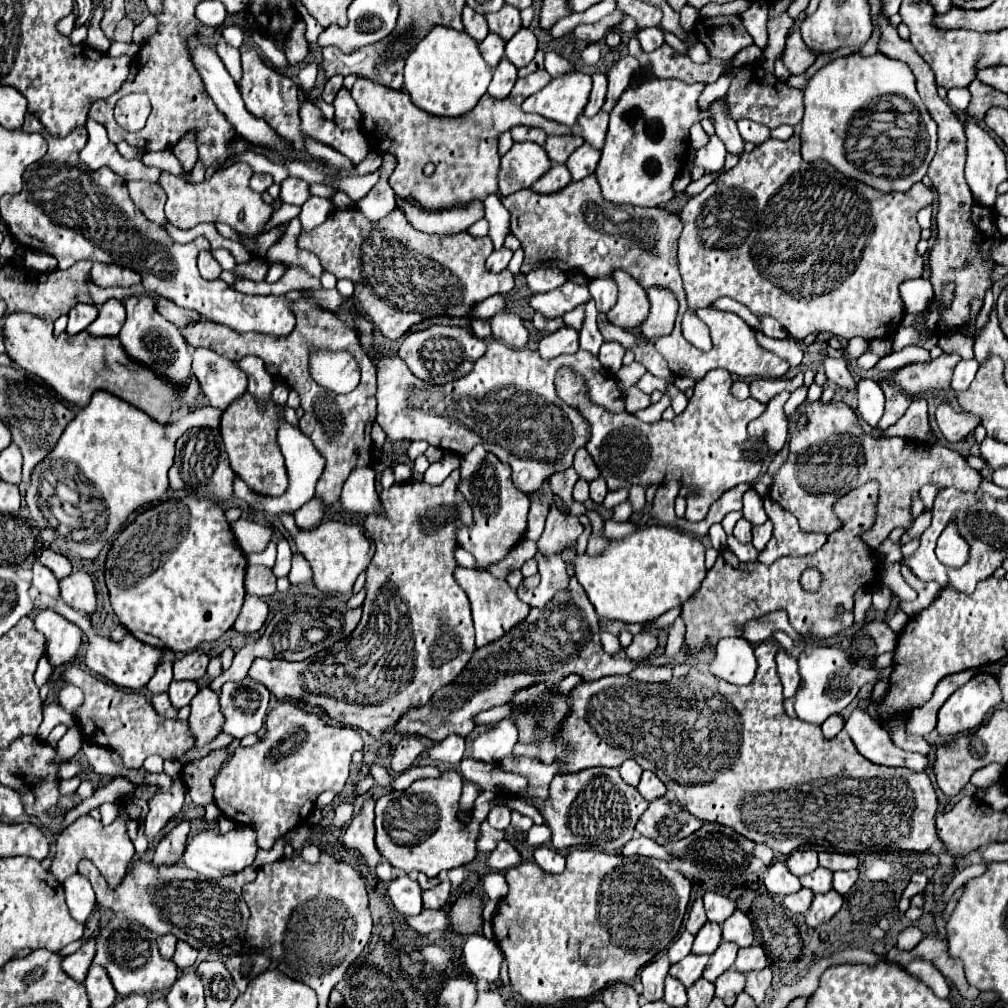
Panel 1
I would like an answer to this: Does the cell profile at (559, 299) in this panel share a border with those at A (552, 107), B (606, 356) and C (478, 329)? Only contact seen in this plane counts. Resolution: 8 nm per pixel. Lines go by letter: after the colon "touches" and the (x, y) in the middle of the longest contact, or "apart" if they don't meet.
A: apart
B: apart
C: apart

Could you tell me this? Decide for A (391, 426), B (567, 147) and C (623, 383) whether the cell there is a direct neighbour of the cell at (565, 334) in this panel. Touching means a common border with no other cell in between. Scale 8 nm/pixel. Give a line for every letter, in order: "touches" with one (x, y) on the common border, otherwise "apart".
A: touches (556, 356)
B: apart
C: apart

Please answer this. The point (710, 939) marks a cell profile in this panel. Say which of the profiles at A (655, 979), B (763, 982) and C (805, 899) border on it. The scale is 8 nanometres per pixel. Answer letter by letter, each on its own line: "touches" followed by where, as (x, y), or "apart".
A: apart
B: apart
C: apart

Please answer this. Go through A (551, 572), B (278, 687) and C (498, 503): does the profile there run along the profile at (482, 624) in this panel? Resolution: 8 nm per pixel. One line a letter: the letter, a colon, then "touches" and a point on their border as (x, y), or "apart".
A: touches (522, 600)
B: touches (468, 603)
C: touches (479, 571)

